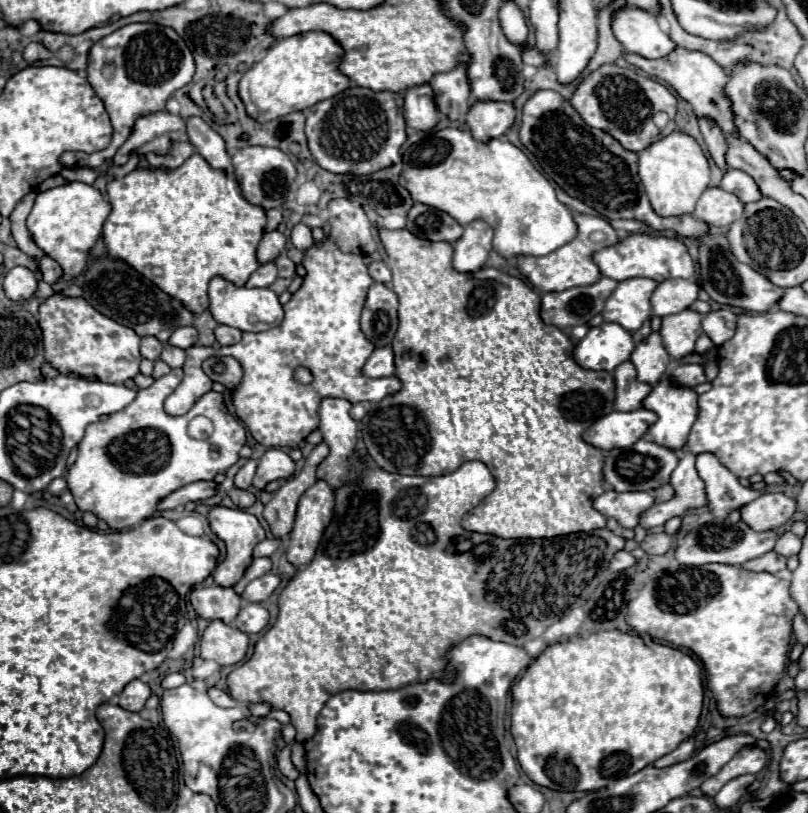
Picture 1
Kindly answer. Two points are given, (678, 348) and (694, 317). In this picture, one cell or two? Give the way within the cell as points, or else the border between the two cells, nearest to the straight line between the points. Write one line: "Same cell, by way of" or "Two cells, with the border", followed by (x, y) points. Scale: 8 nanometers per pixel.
Same cell, by way of (673, 345)

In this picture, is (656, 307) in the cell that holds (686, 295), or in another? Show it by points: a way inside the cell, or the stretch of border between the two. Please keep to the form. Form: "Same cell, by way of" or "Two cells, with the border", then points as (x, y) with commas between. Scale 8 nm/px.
Same cell, by way of (673, 302)

